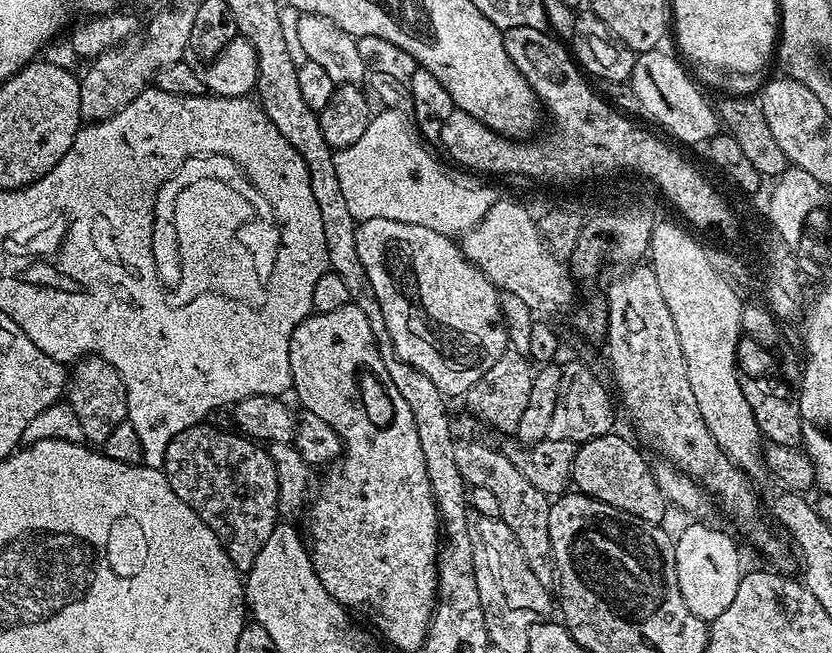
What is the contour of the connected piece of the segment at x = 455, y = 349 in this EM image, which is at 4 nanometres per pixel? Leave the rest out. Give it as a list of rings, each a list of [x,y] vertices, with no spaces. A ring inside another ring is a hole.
[[[370,218],[356,224],[356,245],[358,259],[366,266],[366,278],[374,286],[378,306],[382,306],[382,315],[391,328],[402,326],[403,337],[407,340],[421,342],[430,348],[452,348],[452,356],[438,356],[442,364],[464,368],[466,372],[460,378],[466,378],[469,386],[474,386],[504,352],[509,351],[508,331],[504,328],[504,319],[500,317],[500,292],[480,272],[475,265],[465,258],[461,247],[451,235],[436,233],[426,226],[413,222],[394,221],[391,218]],[[468,284],[476,284],[476,300],[468,296],[464,300],[464,291]],[[456,328],[468,332],[468,348],[456,344]]]

